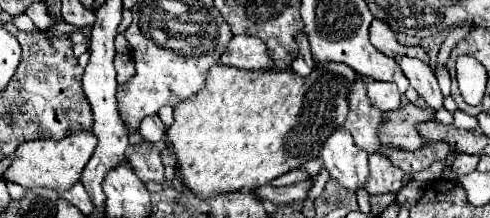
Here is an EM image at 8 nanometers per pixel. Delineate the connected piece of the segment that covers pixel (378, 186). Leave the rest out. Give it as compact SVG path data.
M373 153L369 155L369 177L367 177L367 191L371 195L399 191L403 185L403 171L395 167L385 155Z

